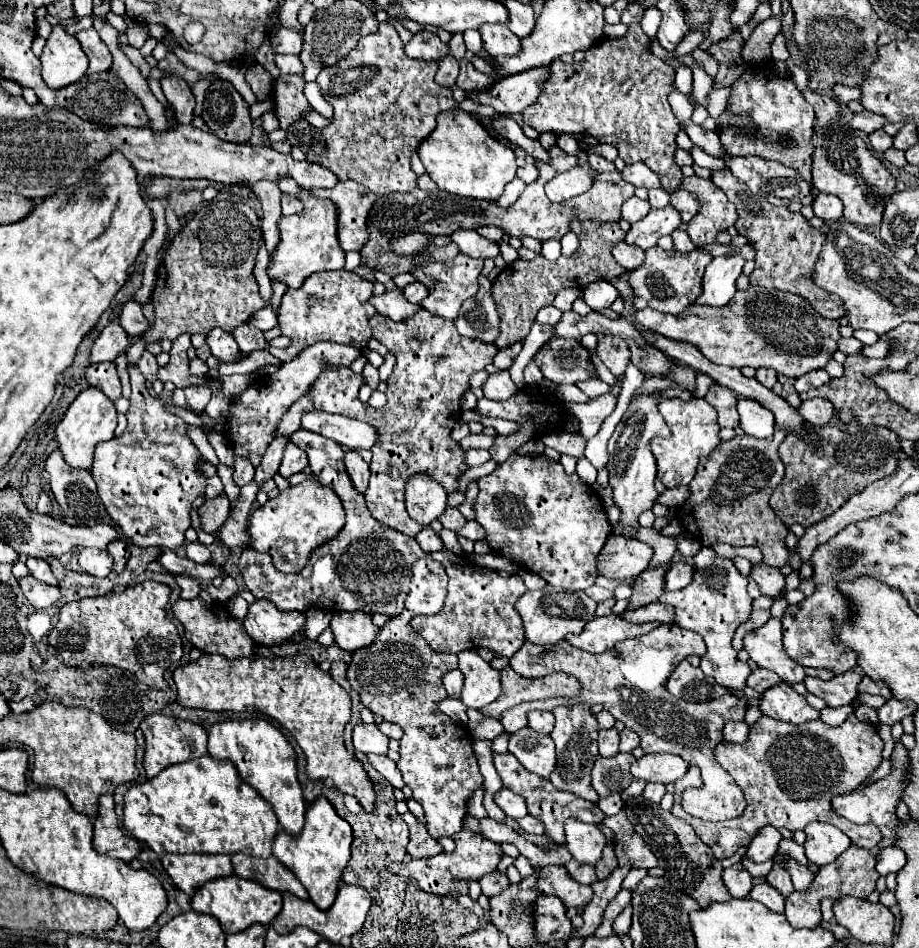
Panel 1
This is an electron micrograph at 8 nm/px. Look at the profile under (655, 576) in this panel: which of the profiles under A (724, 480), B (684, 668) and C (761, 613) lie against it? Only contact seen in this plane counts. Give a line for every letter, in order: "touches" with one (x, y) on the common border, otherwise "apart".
A: apart
B: apart
C: apart

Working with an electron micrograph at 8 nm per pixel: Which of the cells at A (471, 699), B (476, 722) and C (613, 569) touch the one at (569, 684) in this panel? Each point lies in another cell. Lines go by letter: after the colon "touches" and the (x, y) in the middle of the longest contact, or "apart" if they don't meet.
A: touches (499, 694)
B: touches (489, 716)
C: apart

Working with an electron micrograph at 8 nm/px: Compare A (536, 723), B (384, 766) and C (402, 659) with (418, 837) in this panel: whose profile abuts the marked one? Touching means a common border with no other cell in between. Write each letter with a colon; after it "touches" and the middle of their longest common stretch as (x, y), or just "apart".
A: apart
B: apart
C: touches (429, 834)

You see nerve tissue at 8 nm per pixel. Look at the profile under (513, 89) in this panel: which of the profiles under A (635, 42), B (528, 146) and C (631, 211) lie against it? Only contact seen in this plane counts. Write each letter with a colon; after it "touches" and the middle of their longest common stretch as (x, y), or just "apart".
A: touches (542, 90)
B: touches (505, 113)
C: apart

